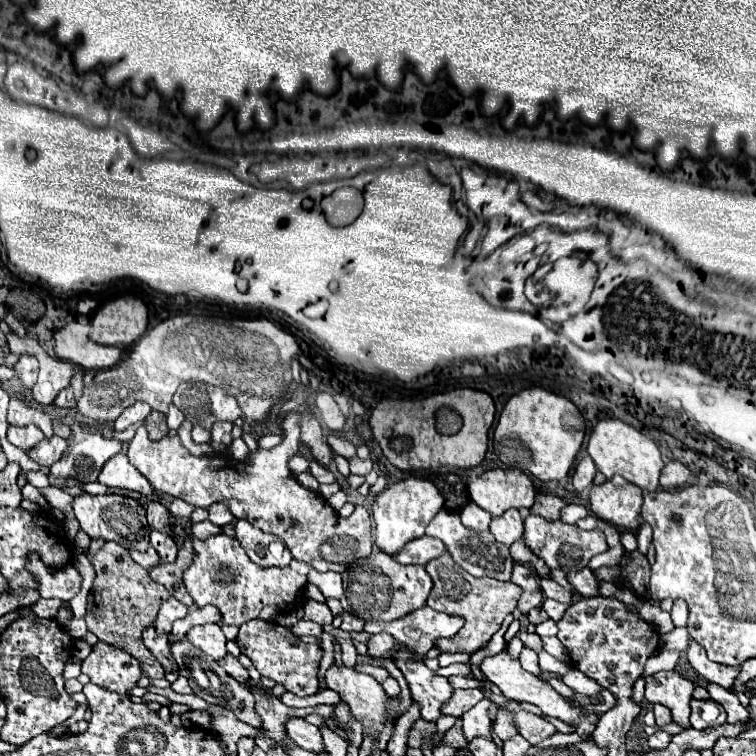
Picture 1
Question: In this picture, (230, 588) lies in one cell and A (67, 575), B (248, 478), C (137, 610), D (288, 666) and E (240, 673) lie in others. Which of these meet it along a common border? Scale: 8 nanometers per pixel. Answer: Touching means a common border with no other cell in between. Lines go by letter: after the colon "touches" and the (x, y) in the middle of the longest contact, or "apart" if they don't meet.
A: apart
B: touches (303, 562)
C: apart
D: touches (248, 621)
E: apart

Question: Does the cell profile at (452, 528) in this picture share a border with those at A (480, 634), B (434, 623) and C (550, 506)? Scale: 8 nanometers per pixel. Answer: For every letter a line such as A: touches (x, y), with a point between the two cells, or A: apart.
A: touches (470, 573)
B: apart
C: apart

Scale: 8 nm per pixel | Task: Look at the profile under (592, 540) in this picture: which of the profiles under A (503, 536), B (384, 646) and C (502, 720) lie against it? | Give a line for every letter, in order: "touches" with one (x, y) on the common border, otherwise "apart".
A: touches (523, 529)
B: apart
C: apart

